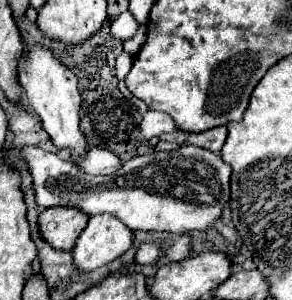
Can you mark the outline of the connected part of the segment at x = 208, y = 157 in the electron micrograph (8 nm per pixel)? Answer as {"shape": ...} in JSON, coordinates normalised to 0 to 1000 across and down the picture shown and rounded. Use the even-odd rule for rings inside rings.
{"shape":[[[623,483],[603,503],[555,503],[555,510],[500,510],[479,523],[459,523],[418,550],[418,570],[363,590],[322,590],[281,577],[247,537],[212,537],[185,510],[158,510],[144,497],[82,490],[82,523],[96,530],[103,577],[116,590],[123,623],[123,677],[137,690],[267,690],[295,717],[336,717],[336,710],[384,710],[397,717],[425,750],[438,750],[452,770],[575,770],[575,777],[644,777],[644,770],[705,770],[719,763],[740,730],[760,717],[767,690],[788,670],[788,570],[795,557],[760,537],[753,517],[733,517],[712,497],[671,490],[671,483]]]}

